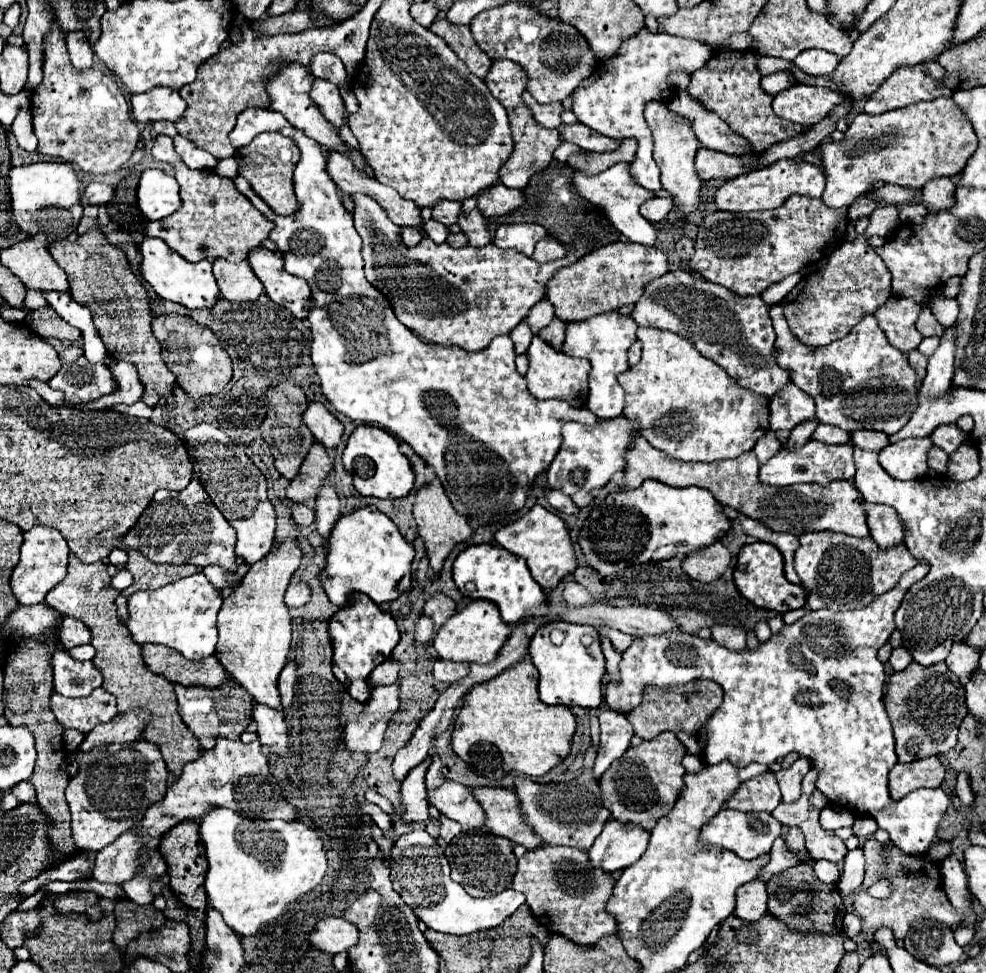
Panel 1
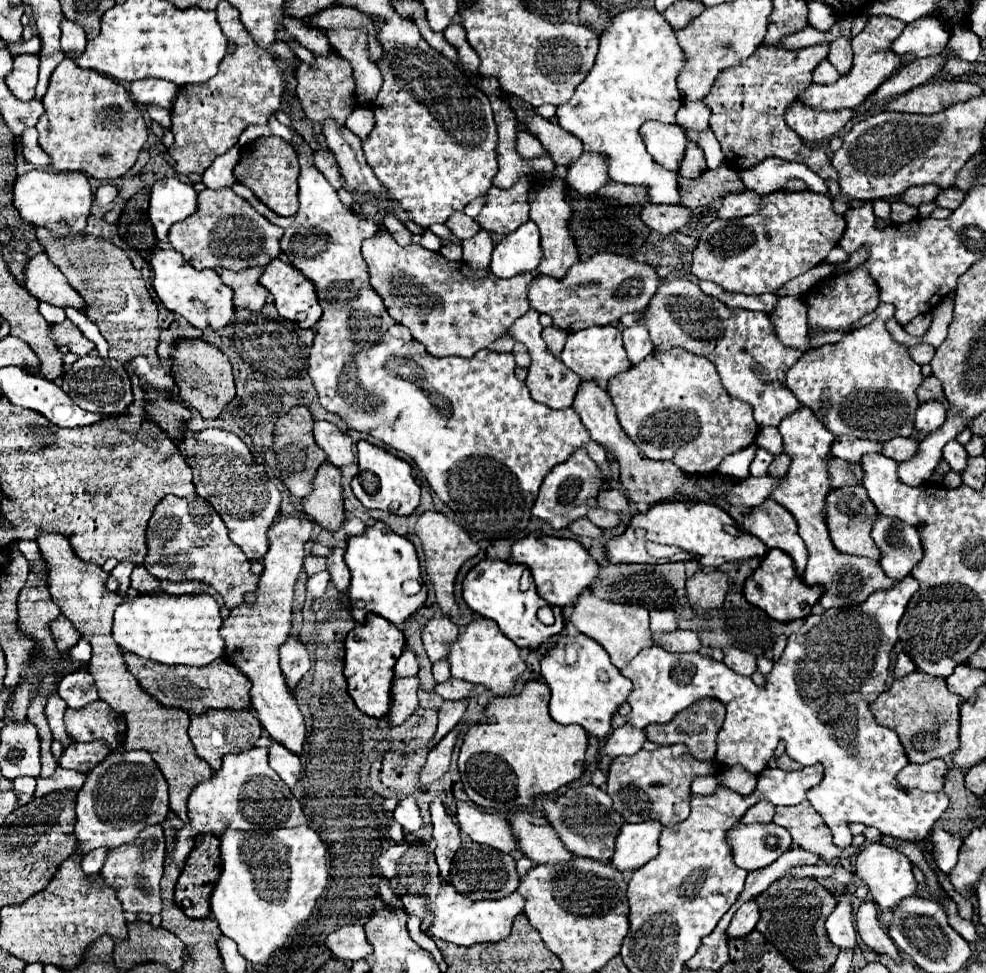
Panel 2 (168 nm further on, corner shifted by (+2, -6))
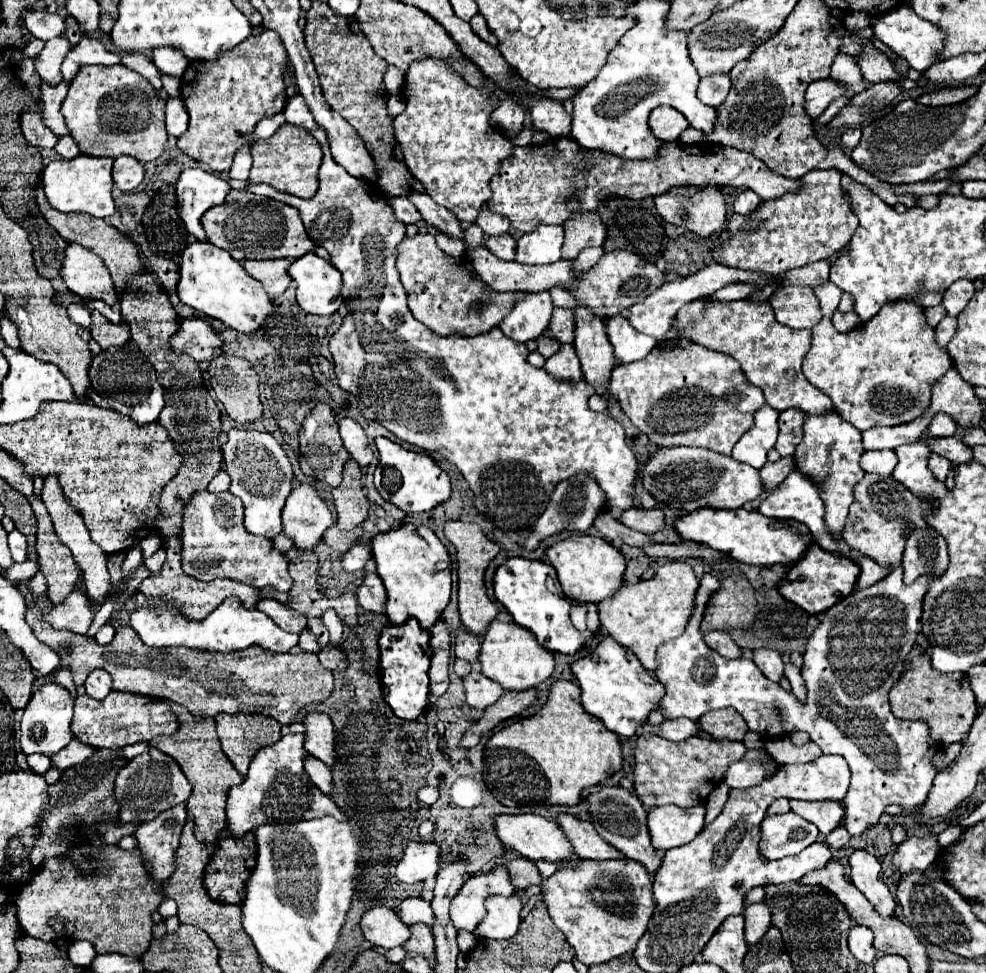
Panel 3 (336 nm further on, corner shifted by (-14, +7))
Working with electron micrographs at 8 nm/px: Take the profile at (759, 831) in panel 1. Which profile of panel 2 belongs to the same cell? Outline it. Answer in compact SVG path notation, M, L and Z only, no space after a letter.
M738 823L728 831L726 839L732 847L734 863L746 871L770 865L792 845L790 833L776 823Z

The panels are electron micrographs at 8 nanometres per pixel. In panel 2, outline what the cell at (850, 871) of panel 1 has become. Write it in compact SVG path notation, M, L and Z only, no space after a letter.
M844 887L838 905L826 919L826 931L830 941L840 947L840 949L854 949L856 947L856 929L854 929L854 919L852 919L852 895L850 889Z

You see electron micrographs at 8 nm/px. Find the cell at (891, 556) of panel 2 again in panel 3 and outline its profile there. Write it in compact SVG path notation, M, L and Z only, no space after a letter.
M922 528L914 530L908 536L906 552L902 560L904 582L912 584L918 576L932 576L938 578L948 568L948 550L946 542L936 530Z

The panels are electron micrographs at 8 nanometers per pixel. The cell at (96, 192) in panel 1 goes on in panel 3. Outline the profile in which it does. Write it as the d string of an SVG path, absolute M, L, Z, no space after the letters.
M120 156L114 160L112 178L122 192L132 192L144 180L144 164L132 156Z

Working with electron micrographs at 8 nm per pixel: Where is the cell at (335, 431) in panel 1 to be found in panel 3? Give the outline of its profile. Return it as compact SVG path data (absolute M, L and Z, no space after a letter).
M342 418L340 420L340 436L342 436L344 448L350 452L350 456L360 466L368 466L372 462L372 450L370 450L368 438L356 420Z

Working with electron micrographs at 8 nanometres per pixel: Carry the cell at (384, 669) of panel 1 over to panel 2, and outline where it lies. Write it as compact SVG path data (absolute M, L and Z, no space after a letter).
M406 649L406 651L400 655L400 659L396 661L394 671L396 671L396 677L412 677L412 675L416 675L416 673L418 673L418 663L416 663L414 651Z

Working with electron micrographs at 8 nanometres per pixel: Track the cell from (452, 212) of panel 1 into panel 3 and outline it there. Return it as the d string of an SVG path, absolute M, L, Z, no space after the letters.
M482 208L482 210L480 210L476 224L478 224L488 236L500 236L500 234L506 234L506 232L510 230L508 218L504 218L502 214L494 214L494 212L488 210L488 208Z

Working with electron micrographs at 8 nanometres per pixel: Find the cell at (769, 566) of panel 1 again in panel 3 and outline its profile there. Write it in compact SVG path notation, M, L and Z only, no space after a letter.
M814 544L808 548L804 558L800 562L796 562L796 566L790 568L788 580L782 582L778 590L780 590L780 594L784 594L784 598L788 598L796 606L804 608L806 612L820 614L820 612L826 612L836 602L840 602L840 598L846 598L854 592L858 572L860 572L860 568L856 568L856 564L850 558L826 552L818 544Z

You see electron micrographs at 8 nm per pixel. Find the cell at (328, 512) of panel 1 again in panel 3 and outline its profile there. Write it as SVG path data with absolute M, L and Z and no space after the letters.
M368 572L362 586L358 588L358 604L368 612L384 614L384 602L386 602L386 594L380 578Z

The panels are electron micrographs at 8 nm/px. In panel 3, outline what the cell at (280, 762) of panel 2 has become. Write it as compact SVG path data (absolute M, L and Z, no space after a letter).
M308 756L306 760L306 772L310 776L310 780L328 796L332 796L332 772L328 766L324 766L324 762L320 762L318 758Z

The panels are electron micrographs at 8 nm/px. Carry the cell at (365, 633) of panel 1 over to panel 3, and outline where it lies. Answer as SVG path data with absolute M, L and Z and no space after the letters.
M410 618L404 626L386 626L378 640L380 646L380 680L384 700L392 706L394 714L402 720L418 720L428 708L430 696L430 680L428 668L432 658L430 648L430 632L420 628L418 620Z

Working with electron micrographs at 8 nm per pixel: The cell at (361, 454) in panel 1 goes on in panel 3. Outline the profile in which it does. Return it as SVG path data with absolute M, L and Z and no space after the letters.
M376 438L376 446L380 452L380 464L376 468L380 480L374 480L374 486L384 500L392 502L394 506L408 514L420 514L430 512L432 508L450 498L452 494L450 476L444 470L440 470L428 454L406 450L388 438Z

